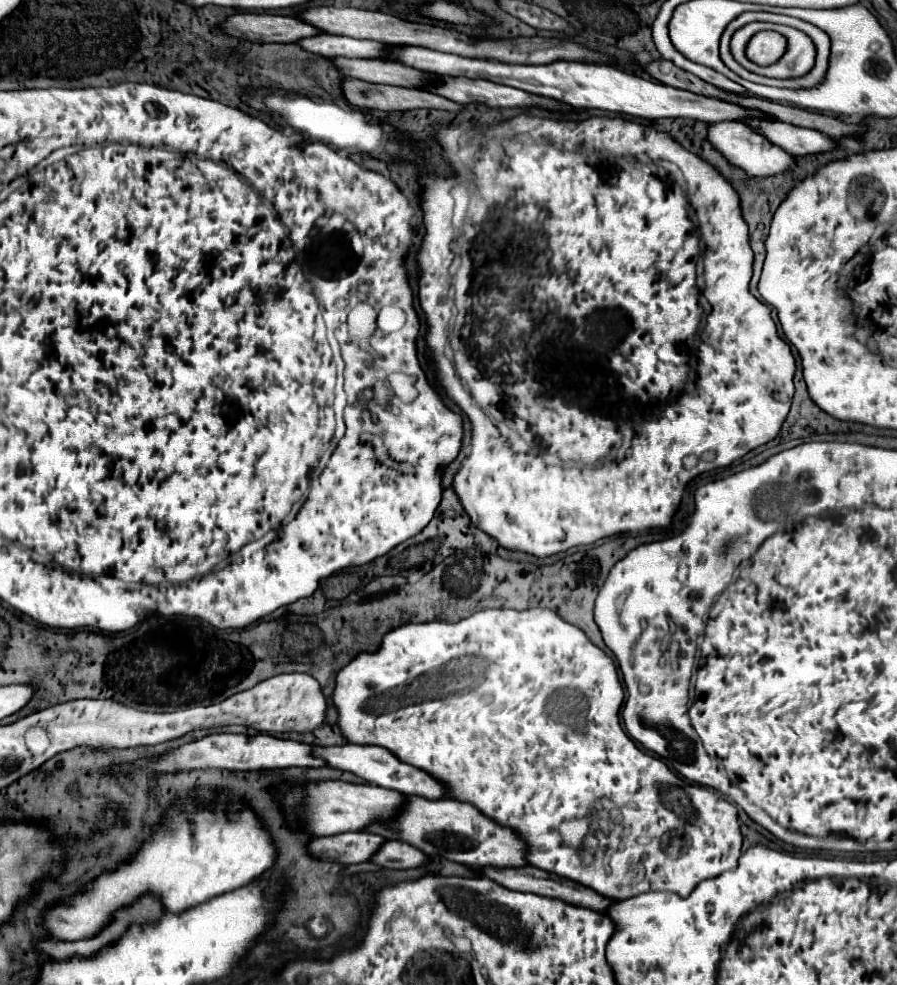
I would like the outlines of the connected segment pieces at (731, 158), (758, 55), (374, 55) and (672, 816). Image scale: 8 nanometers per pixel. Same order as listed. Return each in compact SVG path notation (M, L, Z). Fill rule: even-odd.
M721 121L721 123L713 123L709 127L709 135L707 135L709 143L721 151L729 163L745 169L749 175L753 177L769 177L781 171L787 171L793 165L793 157L789 153L783 153L783 149L771 145L763 135L755 133L753 129L749 129L743 123L737 121Z
M773 31L757 33L747 47L747 57L759 65L771 65L785 53L787 41L783 35Z
M315 35L315 37L303 37L303 41L297 43L301 49L307 49L307 53L315 53L321 57L365 57L365 59L379 59L385 55L385 45L377 41L361 41L353 37L341 37L341 35Z
M533 607L525 611L515 611L515 609L483 609L467 619L447 623L447 621L431 621L431 623L405 623L399 629L391 629L381 641L380 648L375 652L362 652L353 657L335 677L335 691L333 691L333 703L337 709L337 727L341 737L347 743L367 743L367 745L381 745L389 749L399 761L413 765L417 769L423 769L431 777L435 777L449 799L457 799L463 803L475 805L483 815L489 819L497 821L503 827L513 829L523 841L527 843L527 863L531 863L537 869L555 873L559 877L567 877L583 887L593 889L595 893L613 899L613 901L623 901L629 897L635 897L639 893L647 891L667 891L675 893L679 897L687 897L703 879L717 877L727 869L733 869L737 865L737 859L741 855L741 829L737 821L737 807L723 799L715 791L707 791L699 785L691 785L677 777L661 759L645 753L643 749L637 747L637 743L623 731L619 723L619 711L623 705L623 687L617 677L615 663L609 655L605 655L597 645L589 641L589 637L569 621L563 621L553 609L543 609L543 607ZM607 797L611 799L619 809L623 809L623 825L627 827L629 835L621 837L619 849L609 849L607 853L597 851L597 861L591 865L581 865L579 855L567 847L561 841L559 835L559 823L567 819L579 819L587 815L587 809L591 803L597 799ZM683 829L683 833L689 837L689 847L681 857L669 857L663 847L661 847L661 837L669 831Z

